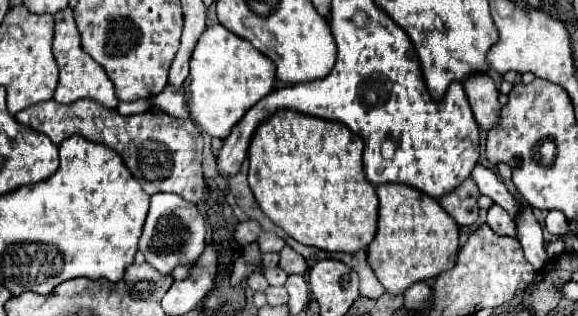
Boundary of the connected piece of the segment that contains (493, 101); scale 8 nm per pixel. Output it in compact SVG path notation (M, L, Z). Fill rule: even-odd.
M485 73L471 75L463 83L463 87L465 87L465 93L469 97L477 125L485 131L493 129L493 125L497 125L497 121L499 121L501 103L497 99L499 91L497 91L495 83L491 81L491 77Z

